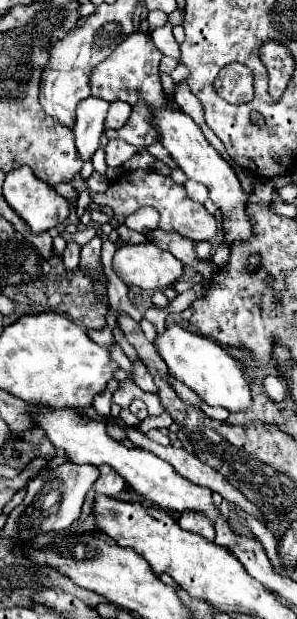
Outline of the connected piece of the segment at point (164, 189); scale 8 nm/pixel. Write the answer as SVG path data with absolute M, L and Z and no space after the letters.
M132 171L122 175L120 179L110 183L110 189L106 193L92 193L92 203L96 205L110 205L116 215L132 215L136 209L150 205L160 211L160 229L162 231L176 231L182 237L200 243L200 241L210 241L218 233L218 223L214 215L206 211L204 205L188 199L186 191L182 185L172 181L170 177L164 177L156 171Z

